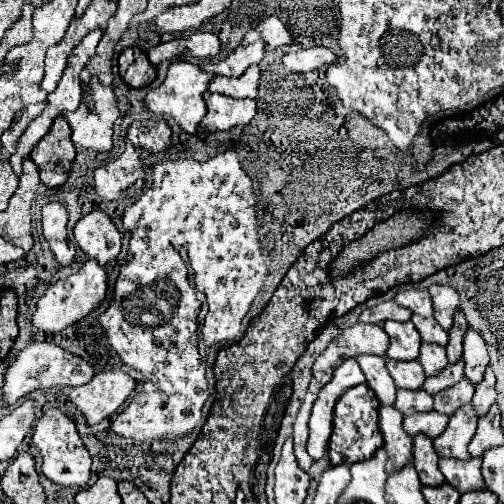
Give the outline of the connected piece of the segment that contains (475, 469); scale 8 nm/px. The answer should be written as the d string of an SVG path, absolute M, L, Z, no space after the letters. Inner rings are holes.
M440 458L440 472L444 474L446 482L458 488L458 492L470 492L470 490L482 490L484 478L480 472L480 458L468 458L468 460L444 460Z

